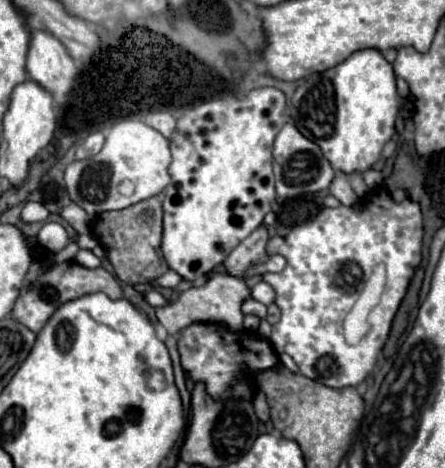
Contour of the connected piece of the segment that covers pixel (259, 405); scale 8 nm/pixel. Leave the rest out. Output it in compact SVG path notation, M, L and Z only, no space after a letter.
M257 390L253 404L255 404L255 414L257 414L257 418L265 424L265 422L269 420L269 408L267 408L267 402L265 402L265 394L263 394L261 390Z

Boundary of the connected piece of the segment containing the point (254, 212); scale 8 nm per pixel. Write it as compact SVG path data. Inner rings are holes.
M259 88L259 90L251 90L249 96L245 98L221 98L215 102L203 102L191 110L187 110L179 120L177 126L169 138L171 144L171 166L169 166L169 176L171 176L171 184L167 186L165 192L165 200L163 200L163 240L161 240L161 252L163 258L169 266L169 270L177 272L185 282L193 282L201 276L207 276L209 272L217 270L225 258L227 258L227 250L223 244L239 244L243 242L259 224L263 224L265 214L271 210L271 202L275 200L275 176L273 176L273 156L271 156L271 146L275 140L275 134L283 128L285 118L283 118L283 110L285 110L285 94L277 88Z

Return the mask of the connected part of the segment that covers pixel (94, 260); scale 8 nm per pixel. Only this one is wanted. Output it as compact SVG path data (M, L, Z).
M79 250L73 260L85 268L97 268L101 264L101 260L91 250Z

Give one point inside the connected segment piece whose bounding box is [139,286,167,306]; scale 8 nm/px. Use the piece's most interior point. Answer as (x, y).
(154, 298)

